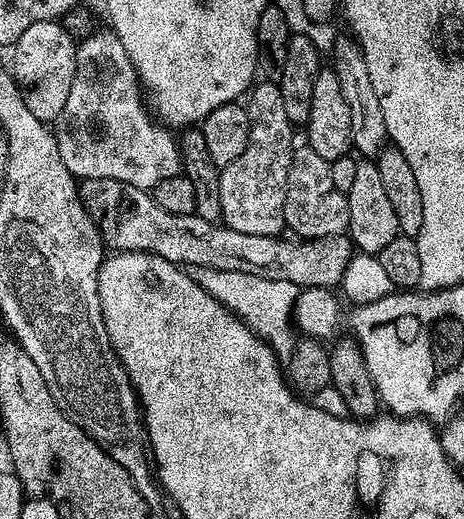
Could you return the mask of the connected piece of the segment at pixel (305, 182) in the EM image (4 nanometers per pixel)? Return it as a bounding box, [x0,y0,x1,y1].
[284,143,348,239]

